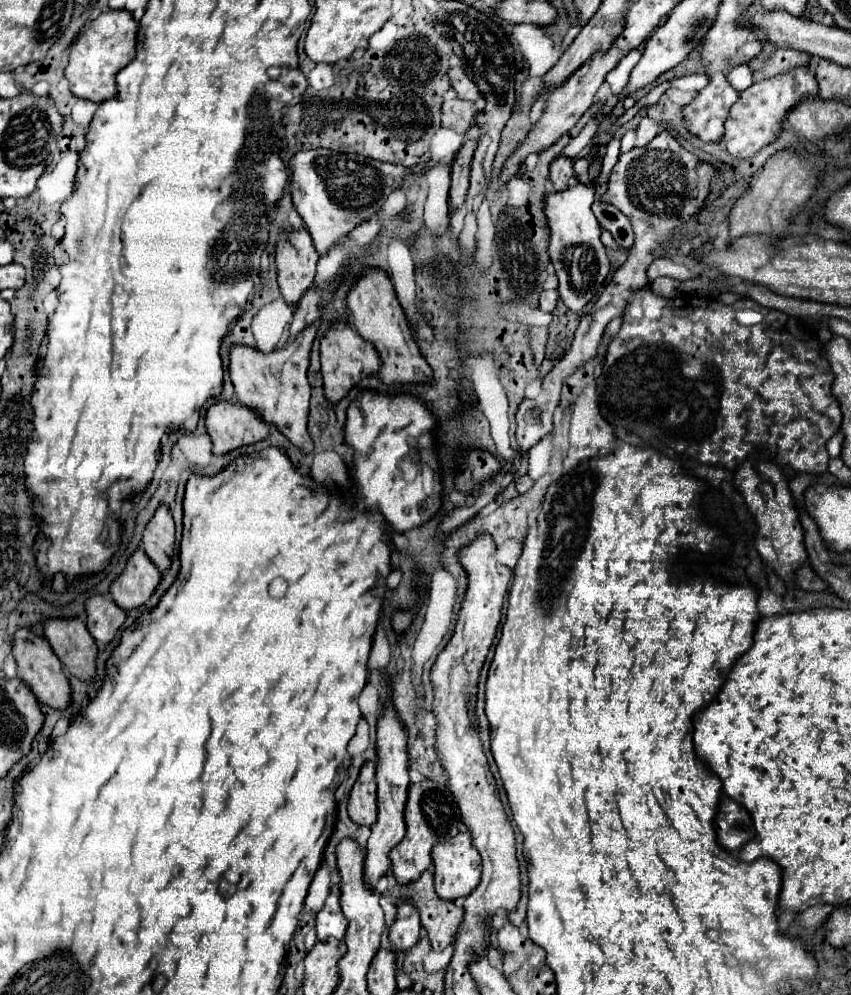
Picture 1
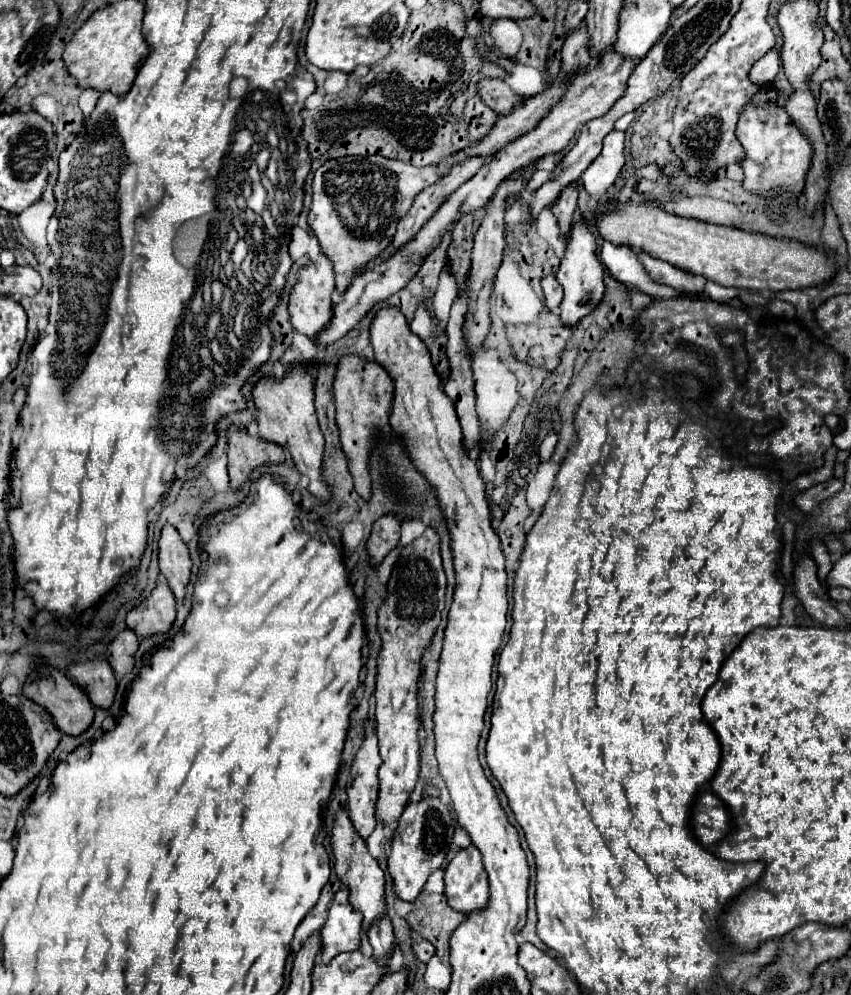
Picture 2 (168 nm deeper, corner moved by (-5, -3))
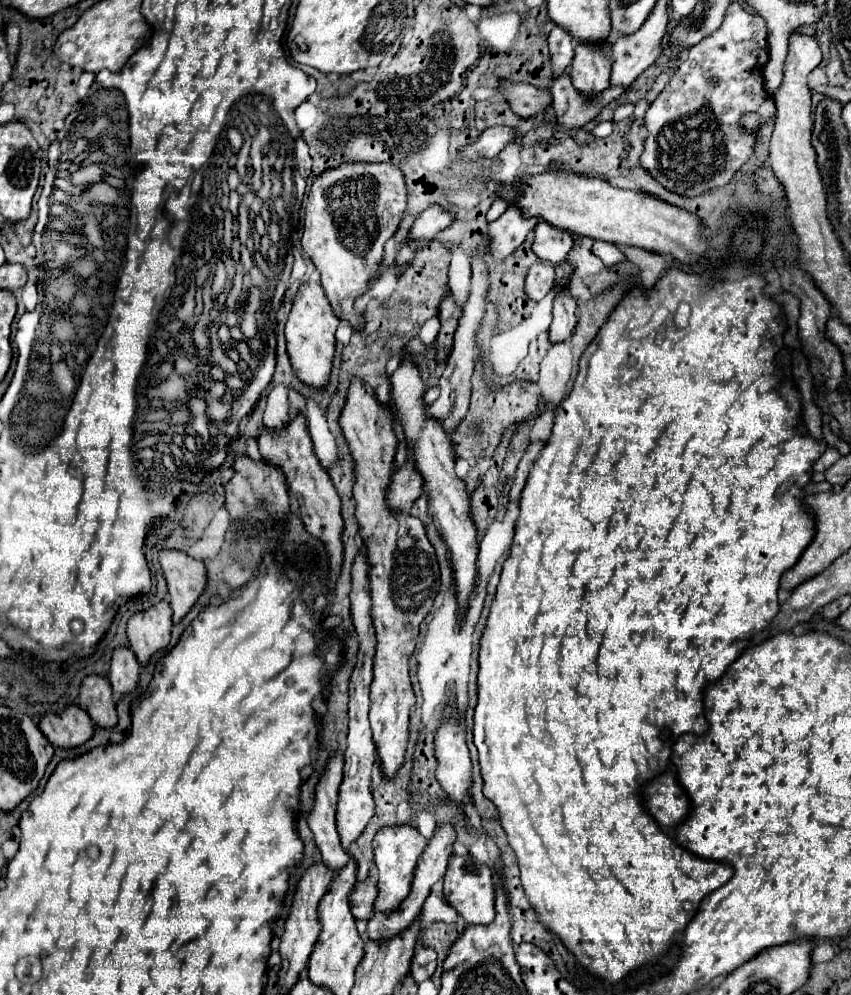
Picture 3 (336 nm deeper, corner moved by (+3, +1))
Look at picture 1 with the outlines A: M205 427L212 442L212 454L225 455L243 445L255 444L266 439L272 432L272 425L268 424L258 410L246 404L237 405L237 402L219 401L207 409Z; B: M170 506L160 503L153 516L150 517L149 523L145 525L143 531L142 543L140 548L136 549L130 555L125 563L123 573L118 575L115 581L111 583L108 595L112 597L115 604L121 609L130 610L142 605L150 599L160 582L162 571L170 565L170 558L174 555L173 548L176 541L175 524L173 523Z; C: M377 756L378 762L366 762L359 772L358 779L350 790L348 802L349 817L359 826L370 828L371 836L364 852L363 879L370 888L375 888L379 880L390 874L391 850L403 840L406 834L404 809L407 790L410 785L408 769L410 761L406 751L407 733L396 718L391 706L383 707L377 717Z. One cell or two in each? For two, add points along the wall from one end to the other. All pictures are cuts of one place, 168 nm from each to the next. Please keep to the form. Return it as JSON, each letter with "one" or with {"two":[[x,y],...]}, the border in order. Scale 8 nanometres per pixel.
{"A":"one","B":{"two":[[140,548],[144,550],[148,558],[161,571]]},"C":{"two":[[376,763],[377,813],[376,819],[370,825],[370,828]]}}

